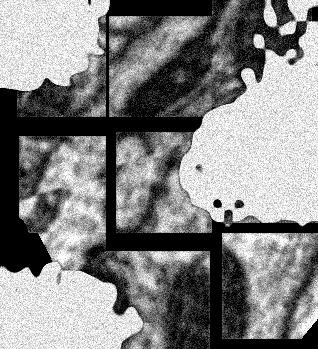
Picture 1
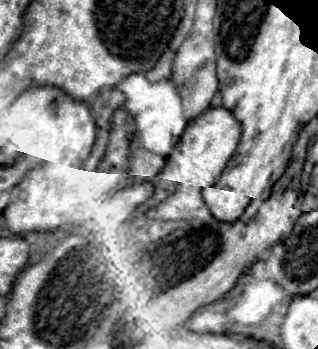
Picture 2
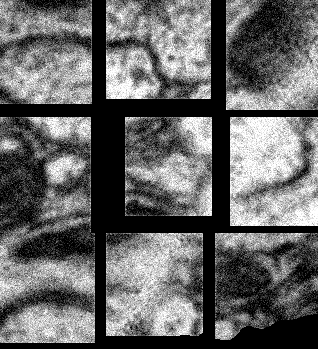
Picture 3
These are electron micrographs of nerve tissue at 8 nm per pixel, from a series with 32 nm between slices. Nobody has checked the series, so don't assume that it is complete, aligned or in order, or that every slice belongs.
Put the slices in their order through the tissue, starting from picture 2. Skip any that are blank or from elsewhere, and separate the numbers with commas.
2, 1, 3

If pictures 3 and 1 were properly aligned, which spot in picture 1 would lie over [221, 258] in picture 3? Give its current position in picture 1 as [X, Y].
[72, 109]

